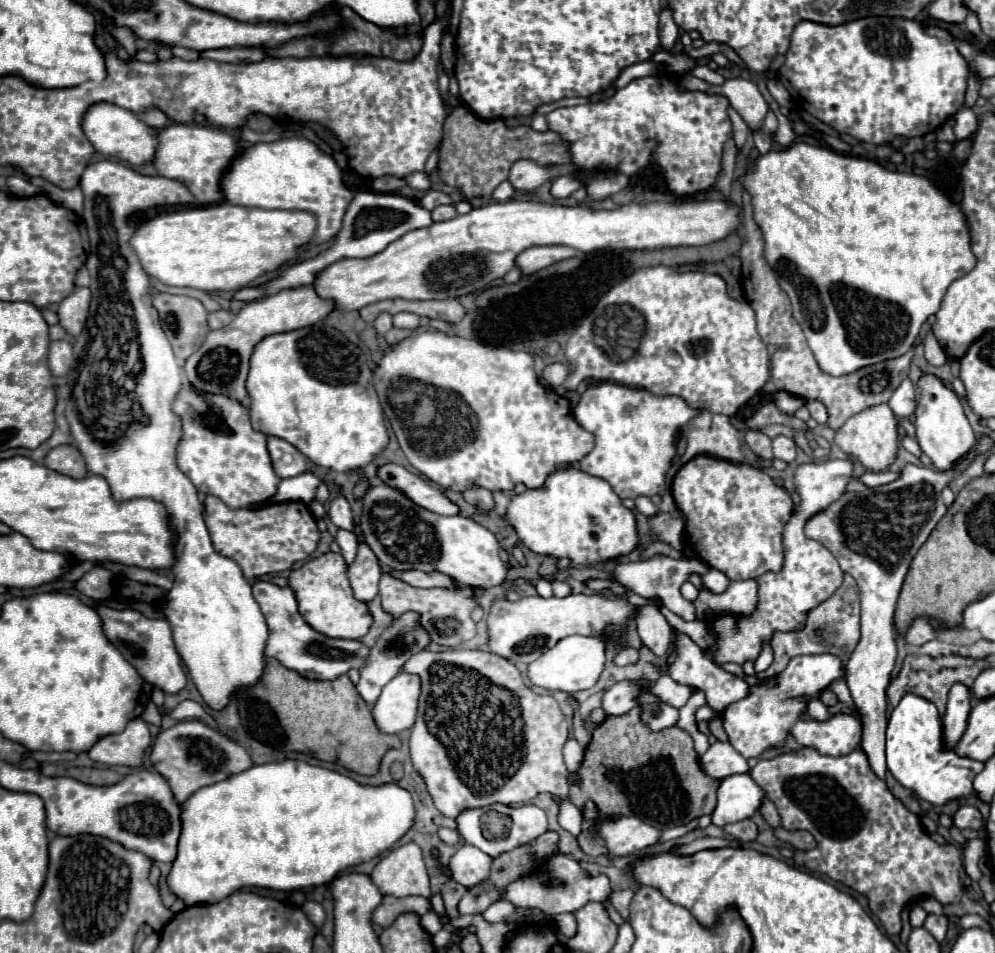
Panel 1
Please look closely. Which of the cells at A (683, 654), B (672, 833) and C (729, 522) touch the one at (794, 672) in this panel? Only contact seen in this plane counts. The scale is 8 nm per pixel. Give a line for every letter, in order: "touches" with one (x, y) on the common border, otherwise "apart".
A: touches (736, 700)
B: apart
C: apart

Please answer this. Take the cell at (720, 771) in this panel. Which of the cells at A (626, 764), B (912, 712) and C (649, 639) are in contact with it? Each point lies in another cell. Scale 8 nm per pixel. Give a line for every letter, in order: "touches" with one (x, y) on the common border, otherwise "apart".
A: touches (704, 772)
B: apart
C: apart

